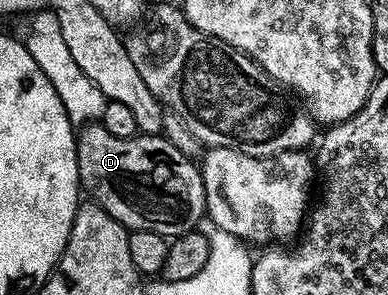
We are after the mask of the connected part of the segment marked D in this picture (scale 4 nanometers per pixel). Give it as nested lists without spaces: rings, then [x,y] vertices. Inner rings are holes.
[[[90,122],[76,133],[77,138],[77,165],[79,166],[79,178],[81,179],[81,187],[87,193],[90,192],[92,199],[103,210],[107,210],[107,214],[111,214],[111,218],[115,218],[125,228],[138,232],[139,230],[151,230],[155,234],[166,238],[181,236],[184,232],[194,231],[206,219],[205,211],[205,187],[203,186],[203,178],[201,177],[200,167],[190,157],[183,155],[179,150],[175,150],[175,146],[171,146],[171,142],[166,140],[161,134],[138,134],[131,138],[115,138],[115,134],[107,134],[107,130],[100,122]]]

